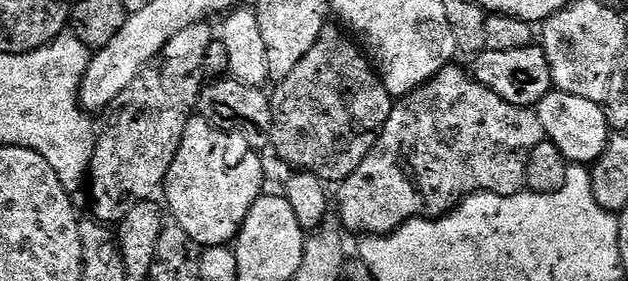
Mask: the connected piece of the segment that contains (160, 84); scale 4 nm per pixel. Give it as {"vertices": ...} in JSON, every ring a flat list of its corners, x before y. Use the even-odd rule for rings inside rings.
{"vertices":[[205,22,187,26,175,34,103,110,104,125,99,125,90,167,95,175,90,183,95,191,91,215,101,224,120,221,130,206,153,199,163,185,174,154,178,154,182,134,186,134,188,121,200,103,200,89,206,80,204,59,212,44,210,25]]}

